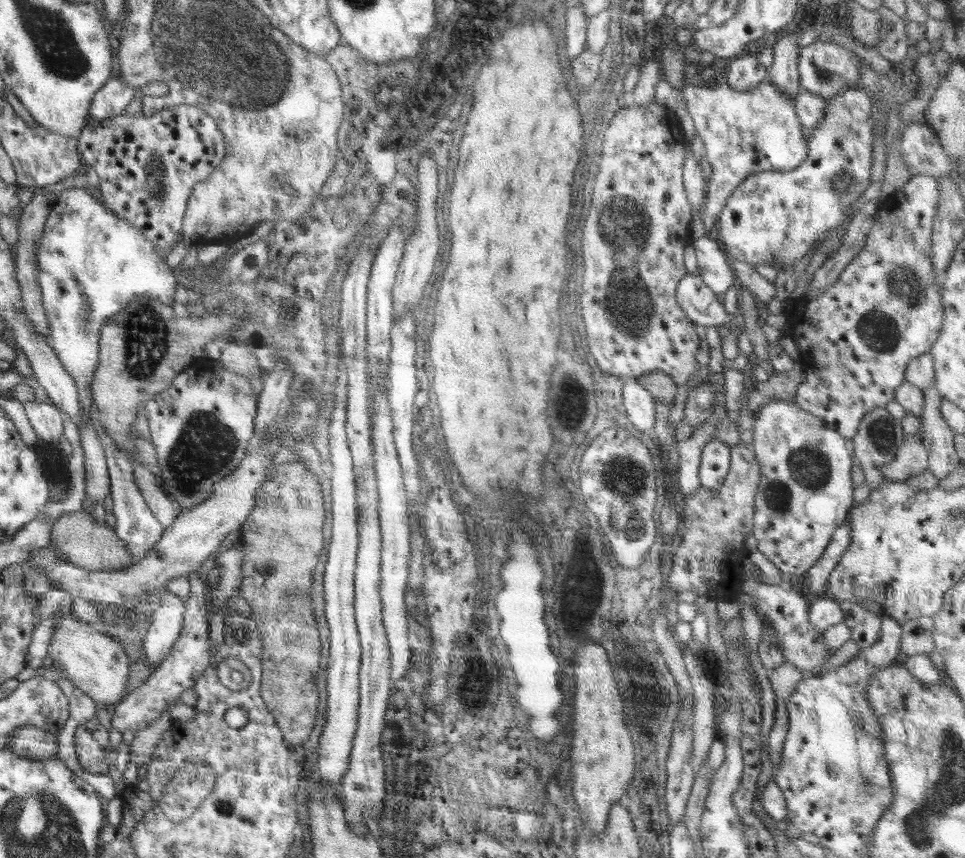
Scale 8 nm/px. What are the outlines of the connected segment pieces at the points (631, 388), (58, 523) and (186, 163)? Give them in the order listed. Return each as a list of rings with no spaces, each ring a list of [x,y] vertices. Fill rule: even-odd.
[[[634,380],[625,382],[622,395],[624,396],[621,408],[623,420],[631,423],[638,431],[651,434],[656,424],[655,404],[657,400],[646,388]]]
[[[84,510],[73,513],[65,512],[55,521],[51,532],[51,540],[53,540],[55,548],[61,550],[63,558],[89,571],[120,571],[133,566],[136,559],[128,548],[124,548],[124,541],[118,540],[116,534],[112,530],[108,530],[106,524],[96,524],[96,522],[86,524],[84,522],[86,515]],[[82,528],[84,528],[84,532],[82,532]],[[86,532],[90,532],[90,534],[86,534]]]
[[[177,104],[152,116],[121,114],[102,122],[90,116],[77,140],[82,162],[94,166],[98,174],[100,184],[96,188],[100,189],[106,208],[134,225],[162,254],[182,241],[183,218],[193,188],[216,170],[226,155],[227,145],[217,122],[200,107],[188,104]]]

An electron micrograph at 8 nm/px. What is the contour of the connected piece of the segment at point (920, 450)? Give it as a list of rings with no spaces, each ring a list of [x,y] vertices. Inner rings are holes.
[[[920,435],[905,437],[895,459],[881,468],[883,476],[891,481],[903,481],[927,468],[928,453]]]

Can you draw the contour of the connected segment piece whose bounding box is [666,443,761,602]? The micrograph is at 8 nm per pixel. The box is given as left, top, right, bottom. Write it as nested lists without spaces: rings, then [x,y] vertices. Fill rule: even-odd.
[[[742,443],[731,447],[729,471],[720,488],[701,486],[694,494],[684,497],[684,506],[679,512],[680,529],[684,533],[682,538],[676,537],[679,547],[670,560],[672,571],[667,586],[677,591],[694,590],[716,602],[737,599],[748,570],[745,538],[753,532],[760,479],[760,463],[752,448]]]

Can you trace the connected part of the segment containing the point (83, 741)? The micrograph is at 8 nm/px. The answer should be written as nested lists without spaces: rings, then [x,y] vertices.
[[[86,723],[76,729],[75,751],[78,755],[78,764],[92,774],[107,772],[105,749],[94,737],[92,730],[85,727]]]

